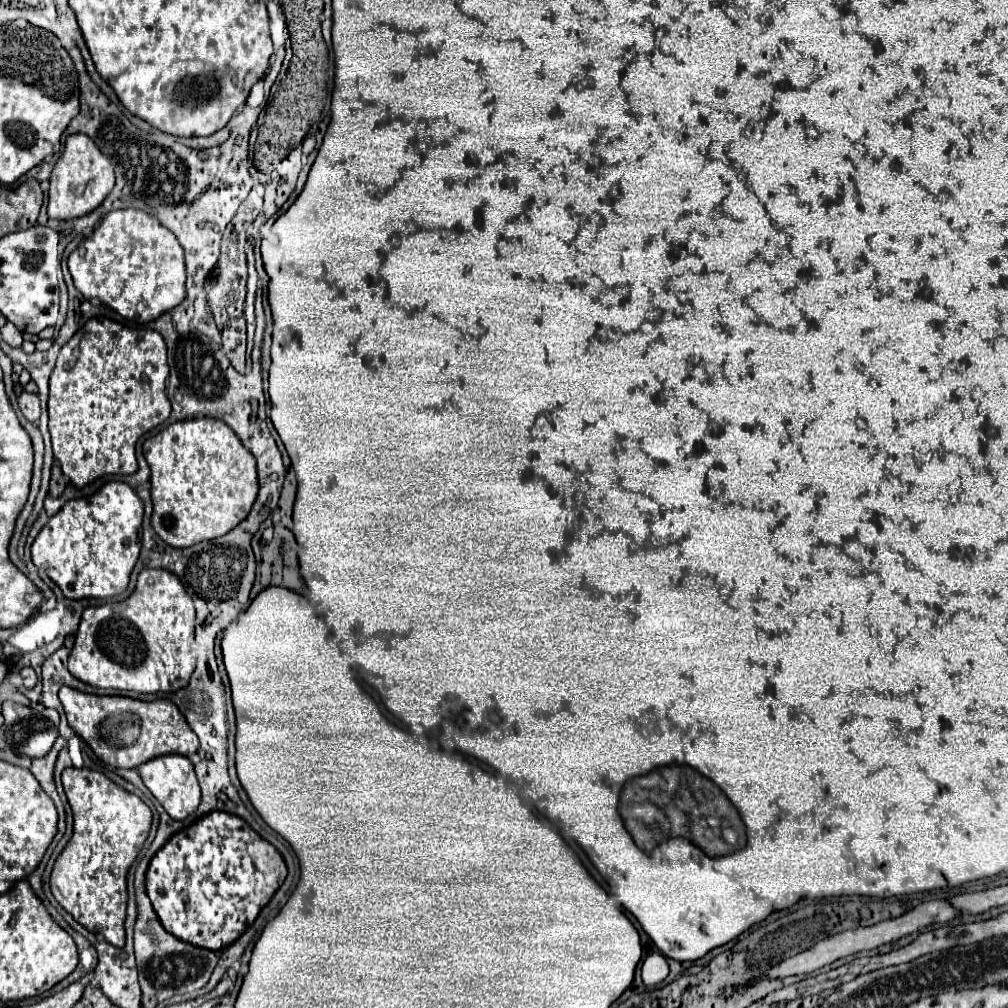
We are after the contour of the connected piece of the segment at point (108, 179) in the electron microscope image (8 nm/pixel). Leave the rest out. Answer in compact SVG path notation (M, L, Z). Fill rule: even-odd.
M72 134L66 138L66 148L56 162L50 176L50 200L48 216L58 220L78 218L102 204L102 200L114 188L114 166L112 162L96 148L94 140L86 134Z

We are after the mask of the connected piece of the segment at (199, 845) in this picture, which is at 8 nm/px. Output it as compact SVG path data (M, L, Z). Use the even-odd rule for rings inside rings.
M210 812L156 852L146 870L146 894L164 928L178 940L222 950L254 924L284 878L286 864L268 840L234 814Z

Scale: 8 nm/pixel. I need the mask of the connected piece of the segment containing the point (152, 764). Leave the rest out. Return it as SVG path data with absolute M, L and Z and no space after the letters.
M166 754L152 758L144 762L140 768L140 778L146 784L146 788L154 794L154 798L164 806L164 810L174 818L174 820L184 820L188 814L192 814L198 804L200 804L200 786L194 774L194 766L186 756L180 754Z

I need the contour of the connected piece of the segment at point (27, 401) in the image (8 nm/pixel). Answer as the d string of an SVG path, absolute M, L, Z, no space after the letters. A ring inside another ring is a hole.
M22 392L20 398L18 398L18 404L20 404L20 410L26 416L26 420L30 420L32 424L38 424L38 420L40 420L40 400L38 400L38 396Z

